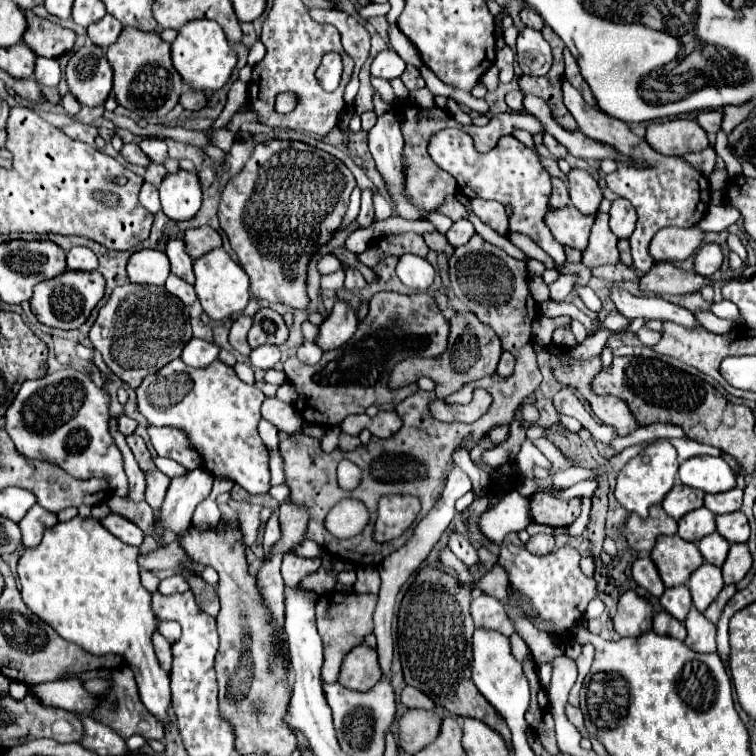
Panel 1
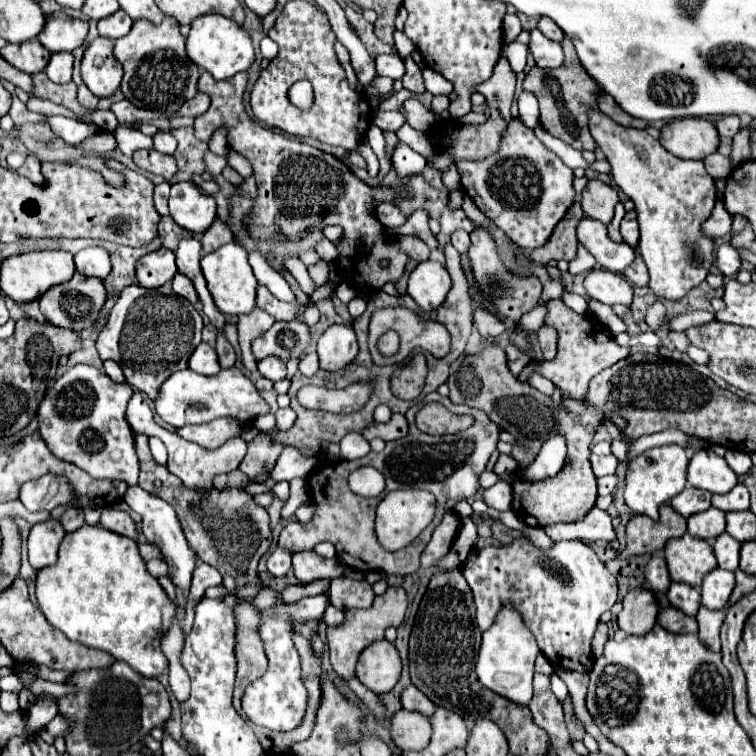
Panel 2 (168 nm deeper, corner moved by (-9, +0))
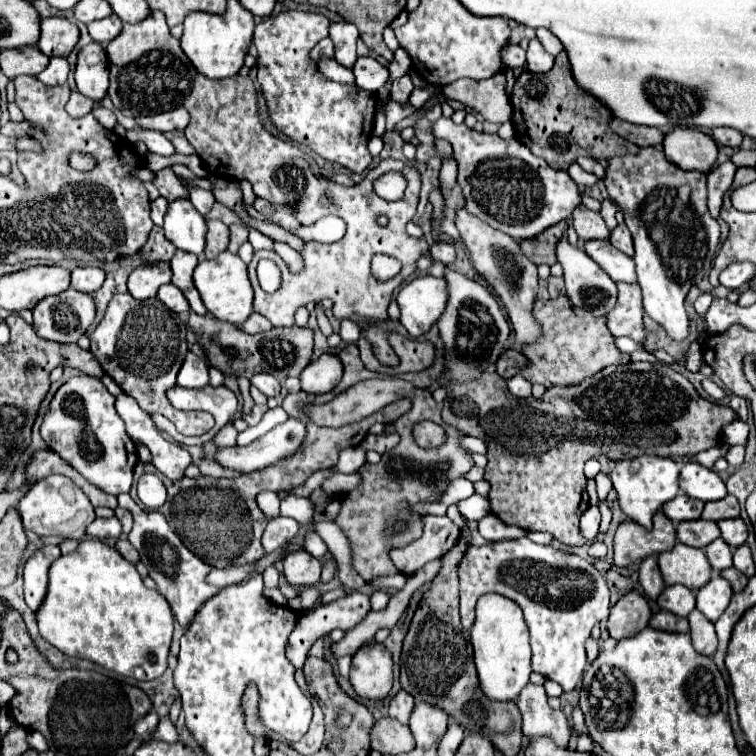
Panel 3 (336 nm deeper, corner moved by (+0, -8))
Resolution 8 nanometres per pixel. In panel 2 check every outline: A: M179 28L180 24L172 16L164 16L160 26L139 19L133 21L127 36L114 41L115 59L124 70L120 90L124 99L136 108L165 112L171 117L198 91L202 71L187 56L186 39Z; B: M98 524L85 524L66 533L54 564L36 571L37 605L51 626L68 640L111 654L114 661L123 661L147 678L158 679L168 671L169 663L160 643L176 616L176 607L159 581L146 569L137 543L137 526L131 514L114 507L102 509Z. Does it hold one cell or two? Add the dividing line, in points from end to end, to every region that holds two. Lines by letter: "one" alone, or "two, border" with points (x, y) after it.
A: one
B: two, border (98, 524), (117, 533), (136, 541)

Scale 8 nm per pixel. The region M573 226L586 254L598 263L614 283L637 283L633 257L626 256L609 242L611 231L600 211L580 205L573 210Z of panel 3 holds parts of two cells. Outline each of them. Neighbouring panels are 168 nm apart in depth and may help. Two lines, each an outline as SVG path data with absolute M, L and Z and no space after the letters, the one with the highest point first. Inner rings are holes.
M580 205L573 210L572 217L580 245L590 240L609 240L611 231L606 227L600 211L592 211Z
M590 240L582 247L614 283L637 283L633 257L614 248L609 240Z

